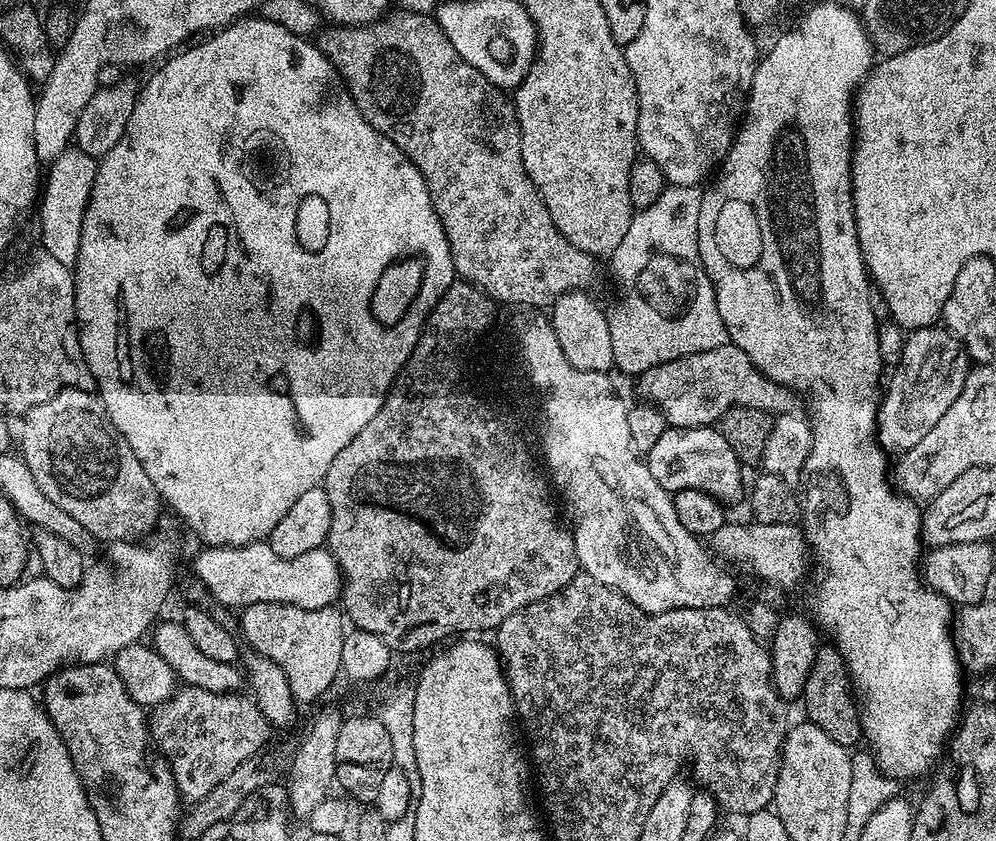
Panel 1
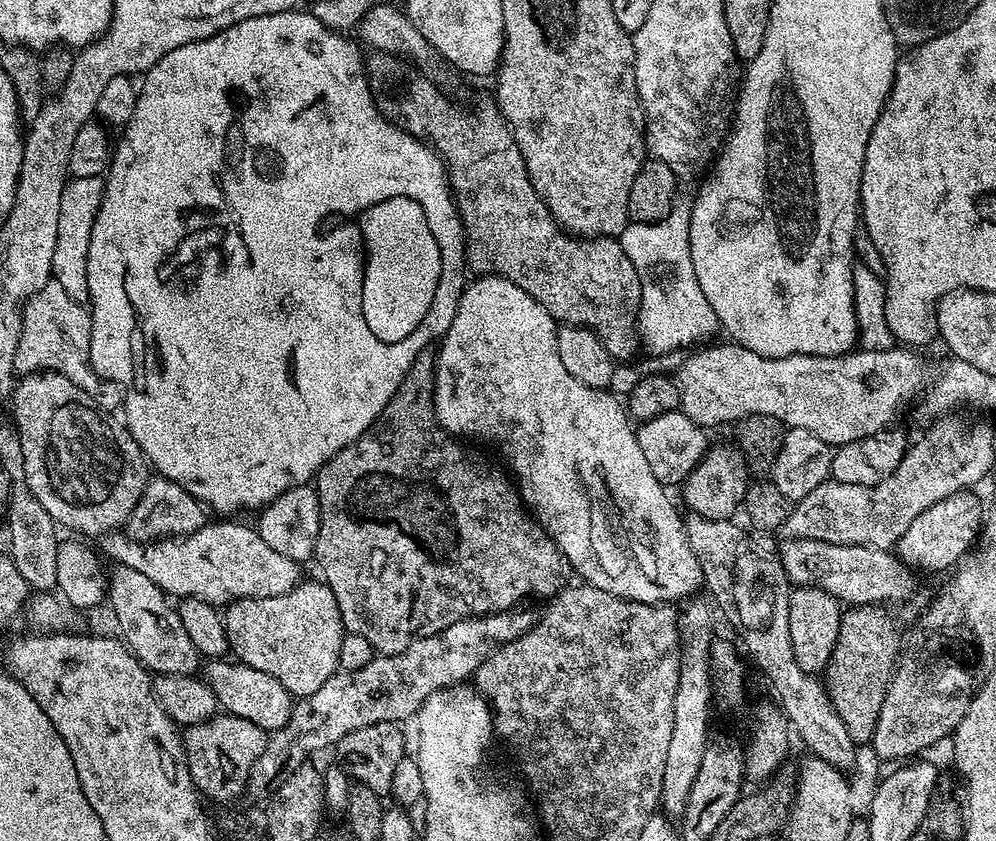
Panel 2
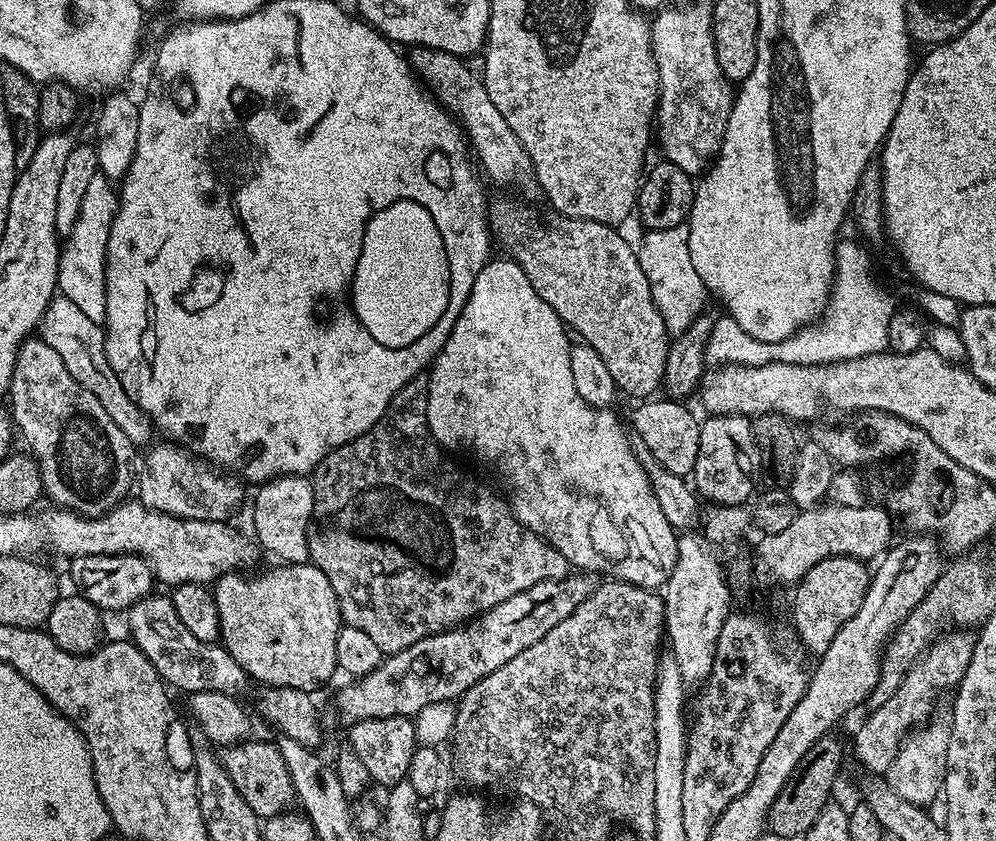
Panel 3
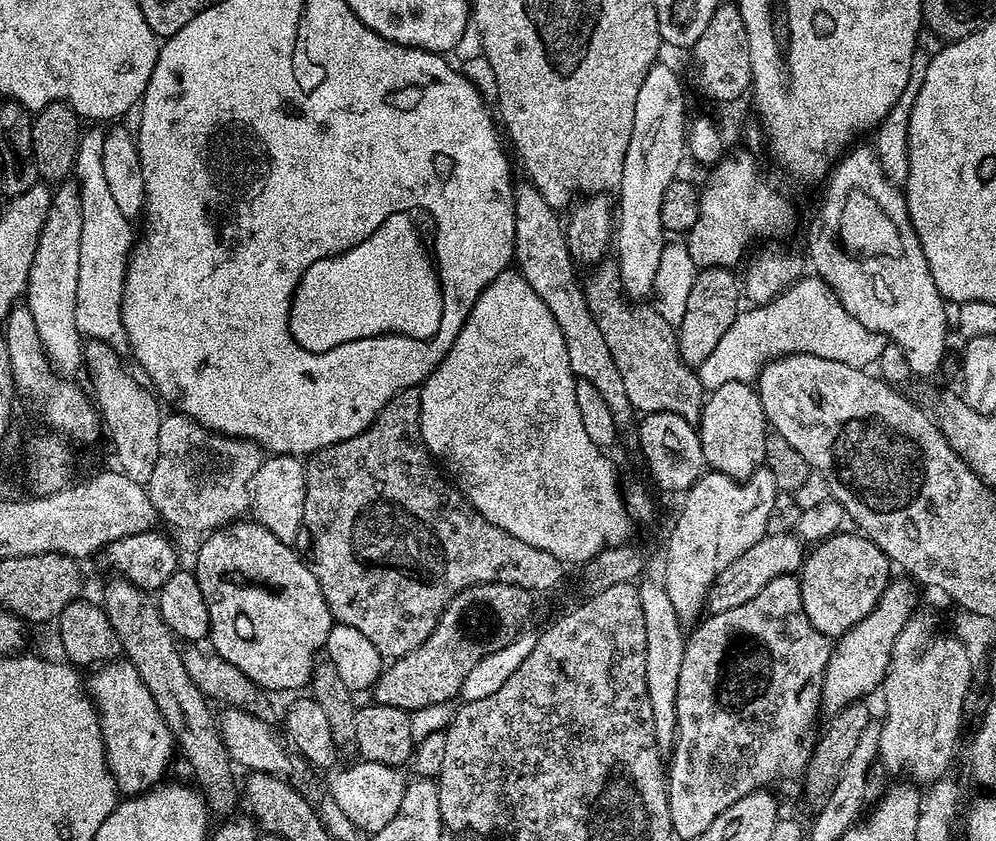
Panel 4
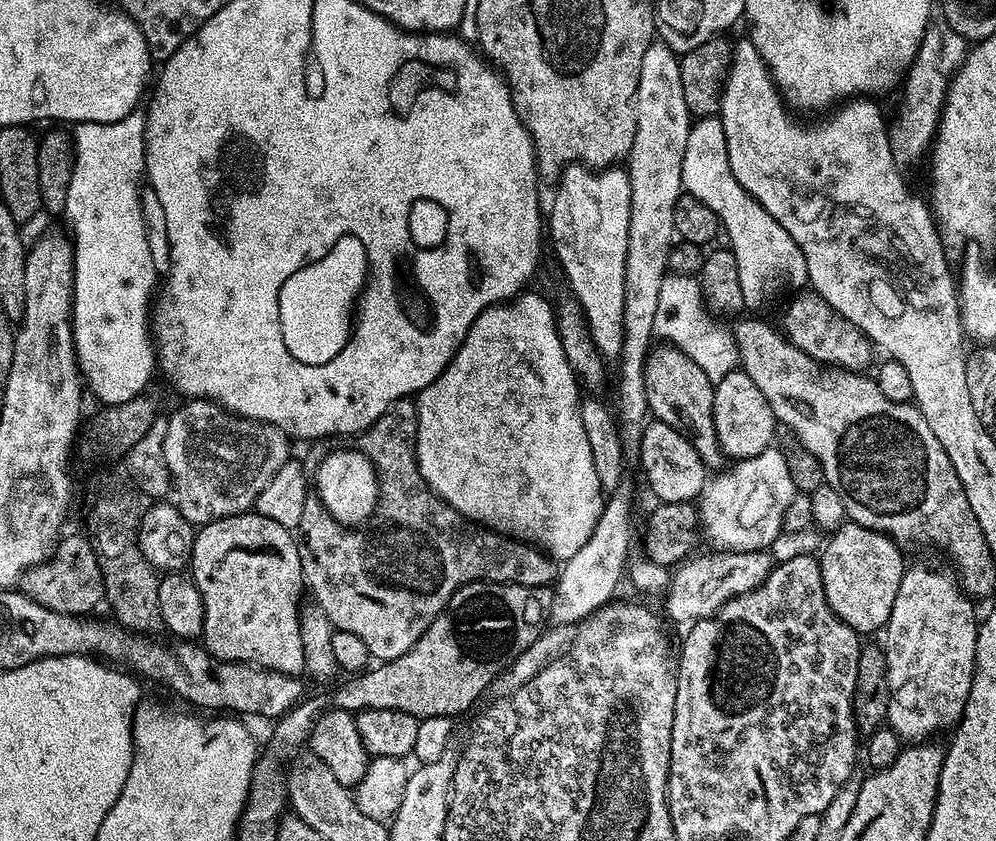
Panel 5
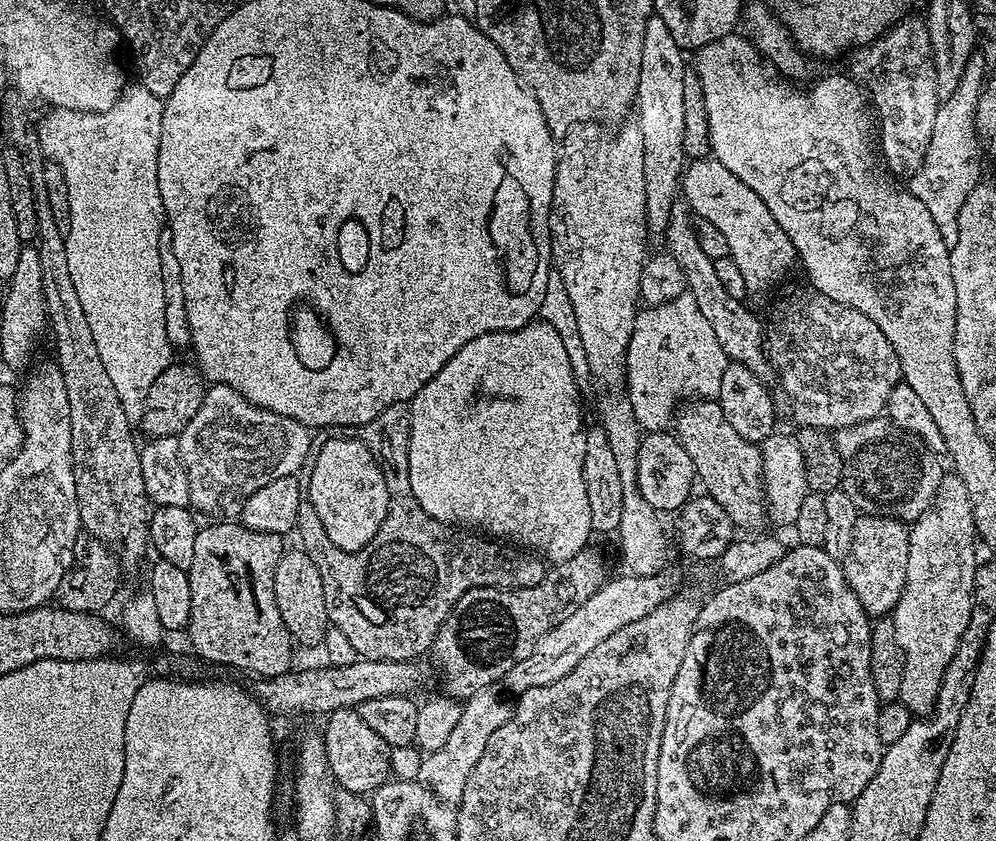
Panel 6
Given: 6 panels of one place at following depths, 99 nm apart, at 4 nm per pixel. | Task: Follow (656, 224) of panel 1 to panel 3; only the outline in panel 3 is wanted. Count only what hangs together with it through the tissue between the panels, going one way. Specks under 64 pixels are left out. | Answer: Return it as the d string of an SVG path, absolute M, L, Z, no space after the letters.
M687 223L679 224L666 230L648 230L643 233L644 241L638 244L640 265L650 282L650 294L654 298L654 306L662 314L669 333L685 332L693 319L701 315L706 297L704 280L698 278L697 261L690 258Z

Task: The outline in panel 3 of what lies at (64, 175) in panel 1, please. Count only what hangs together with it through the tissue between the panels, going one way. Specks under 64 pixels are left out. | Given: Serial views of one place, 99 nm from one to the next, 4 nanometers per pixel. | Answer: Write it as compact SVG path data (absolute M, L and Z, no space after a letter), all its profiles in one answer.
M97 174L90 178L86 195L82 198L82 210L78 210L78 222L63 241L58 262L56 286L59 295L70 298L90 322L103 325L106 318L106 242L110 238L110 226L116 217L118 192L113 181Z

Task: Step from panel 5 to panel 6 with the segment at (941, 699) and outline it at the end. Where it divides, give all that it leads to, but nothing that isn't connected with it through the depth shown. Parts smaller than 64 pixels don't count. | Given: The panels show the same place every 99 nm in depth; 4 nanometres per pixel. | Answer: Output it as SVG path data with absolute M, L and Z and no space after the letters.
M945 475L936 501L917 520L911 521L910 562L906 562L906 586L890 617L904 656L899 703L917 717L927 716L938 698L942 674L958 650L958 642L970 626L974 578L978 567L972 503L960 477Z

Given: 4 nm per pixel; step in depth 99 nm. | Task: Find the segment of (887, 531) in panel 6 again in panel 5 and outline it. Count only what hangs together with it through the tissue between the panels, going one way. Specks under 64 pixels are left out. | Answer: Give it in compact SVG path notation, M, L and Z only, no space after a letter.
M851 522L841 524L829 536L818 561L830 610L857 634L879 633L888 623L890 610L894 610L894 598L898 598L898 586L904 577L906 561L901 547L886 534Z

